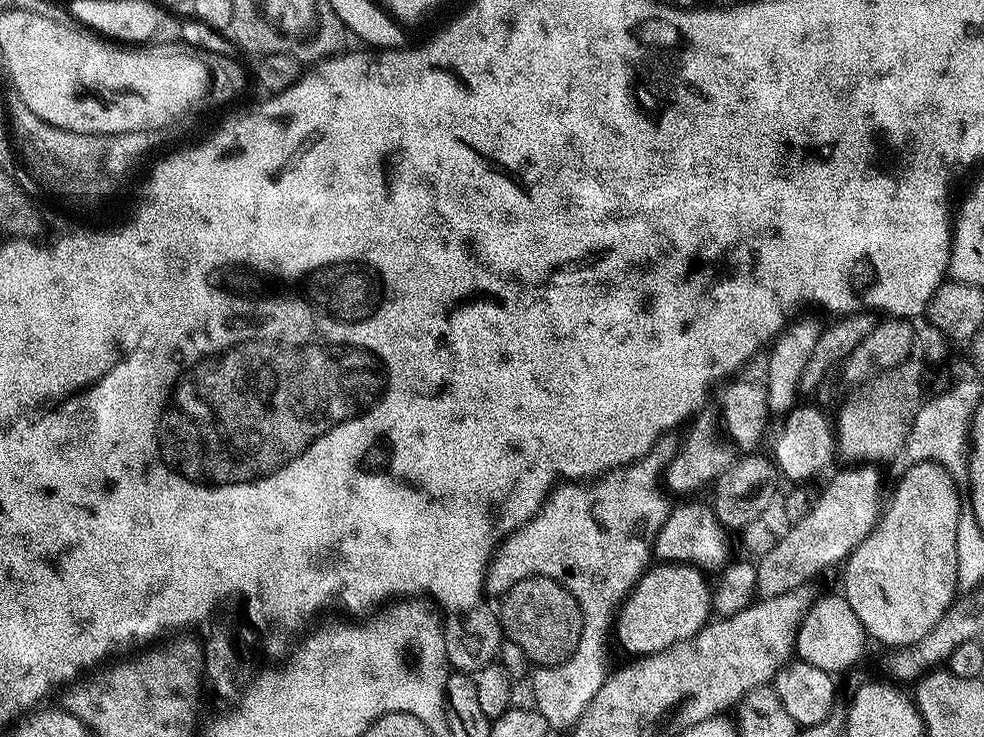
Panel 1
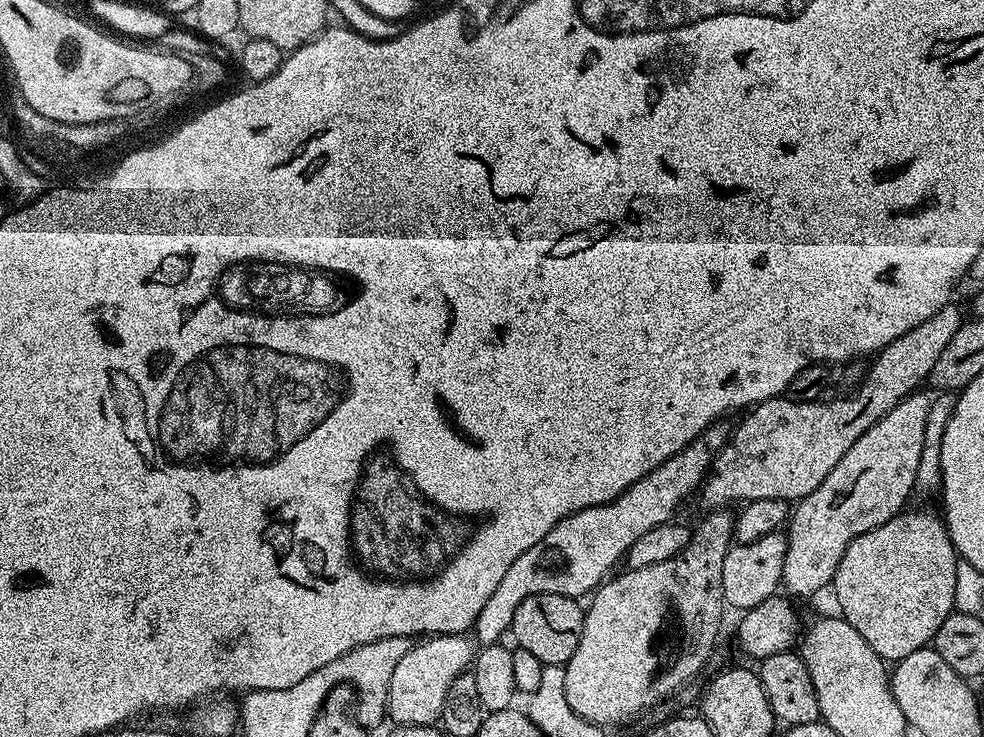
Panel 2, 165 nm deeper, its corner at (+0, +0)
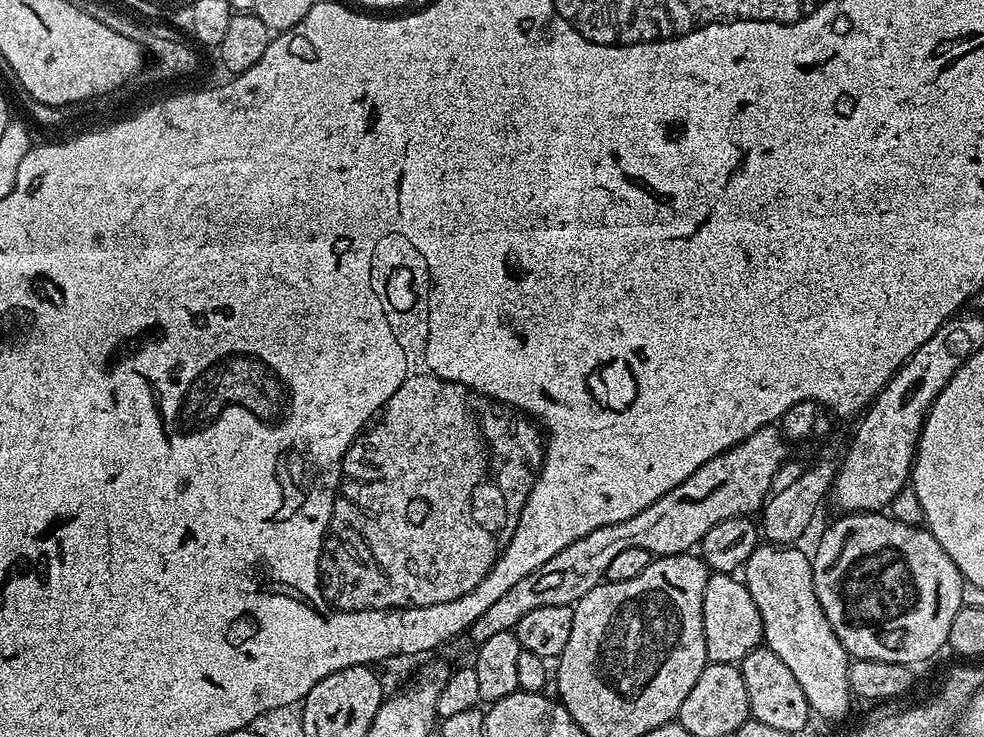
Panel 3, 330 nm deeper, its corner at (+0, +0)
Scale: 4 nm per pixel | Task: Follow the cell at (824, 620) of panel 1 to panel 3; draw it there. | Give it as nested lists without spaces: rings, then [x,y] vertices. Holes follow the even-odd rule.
[[[712,572],[708,577],[706,594],[702,594],[702,626],[706,634],[706,654],[714,664],[739,665],[746,658],[746,654],[761,647],[764,638],[764,623],[758,614],[758,606],[754,606],[754,598],[750,598],[750,590],[743,579],[726,572]]]

